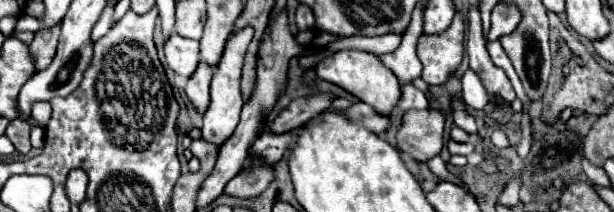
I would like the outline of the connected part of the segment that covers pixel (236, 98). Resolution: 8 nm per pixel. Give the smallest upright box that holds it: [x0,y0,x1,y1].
[202,28,254,144]

